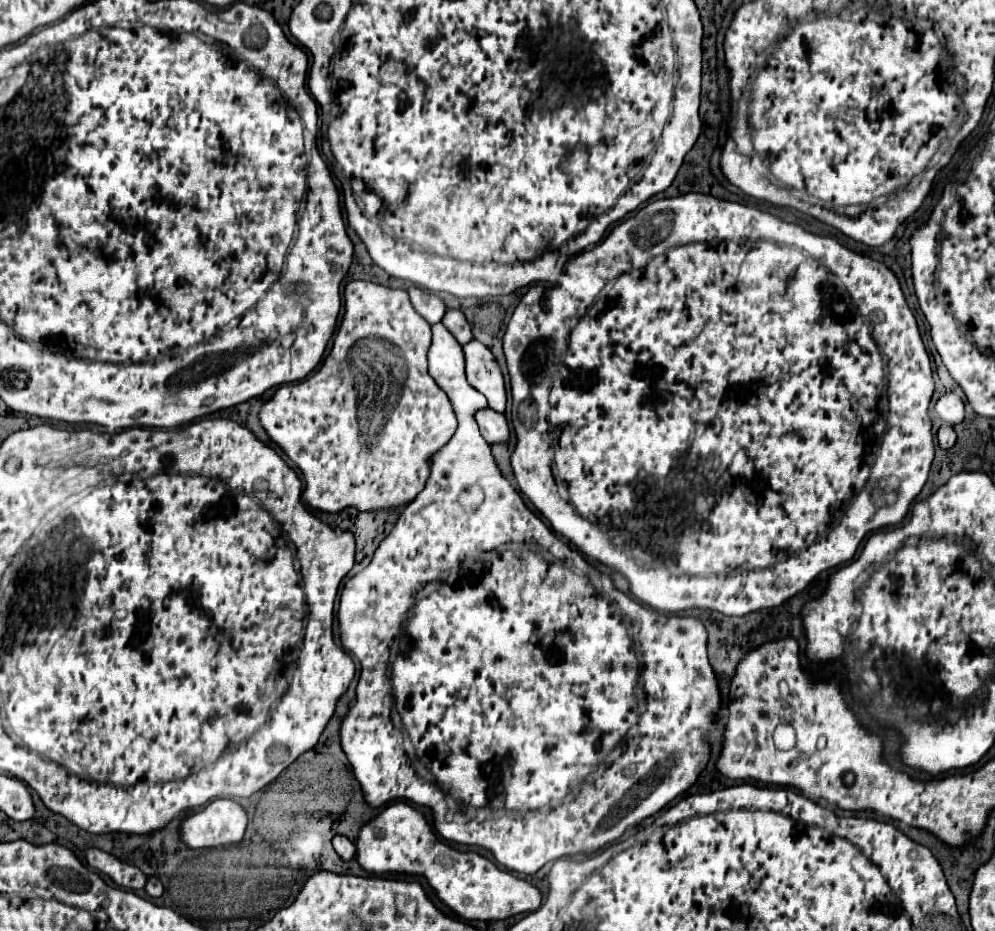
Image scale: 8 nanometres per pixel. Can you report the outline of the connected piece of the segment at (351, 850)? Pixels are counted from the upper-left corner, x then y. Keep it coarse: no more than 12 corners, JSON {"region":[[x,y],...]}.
{"region":[[336,835],[332,843],[342,861],[354,857],[356,847],[348,837]]}

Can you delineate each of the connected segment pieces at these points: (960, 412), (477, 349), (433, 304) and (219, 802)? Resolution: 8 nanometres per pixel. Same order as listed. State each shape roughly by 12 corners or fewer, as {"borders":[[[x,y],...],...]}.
{"borders":[[[950,391],[938,399],[934,411],[944,423],[964,419],[964,401]],[[464,345],[468,383],[506,409],[504,377],[490,349]],[[418,287],[408,295],[414,309],[430,323],[446,315],[444,301]],[[214,799],[180,819],[188,849],[240,843],[246,811]]]}

